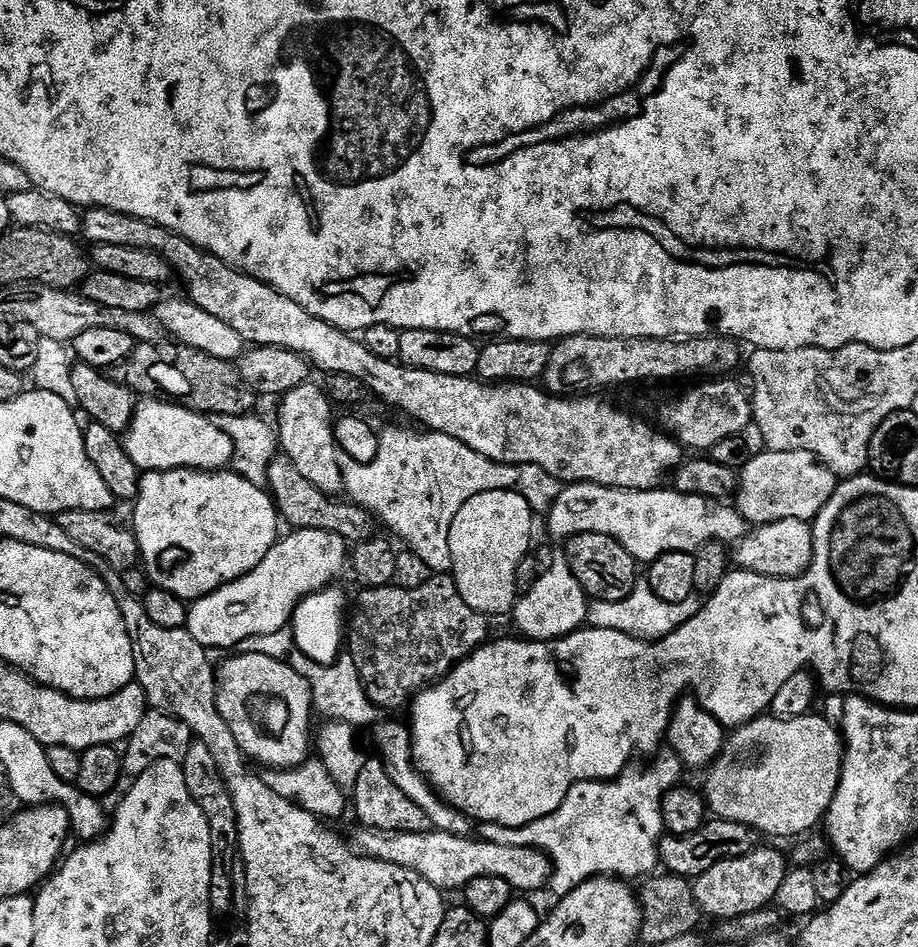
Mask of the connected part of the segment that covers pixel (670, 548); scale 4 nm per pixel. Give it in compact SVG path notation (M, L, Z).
M570 484L561 491L551 510L546 514L548 528L552 535L567 538L582 533L602 533L613 537L624 545L639 563L649 564L664 553L695 553L703 544L718 543L735 546L748 535L750 525L731 503L708 500L704 496L687 496L667 488L652 489L648 492L626 491L621 488L603 488L597 484Z

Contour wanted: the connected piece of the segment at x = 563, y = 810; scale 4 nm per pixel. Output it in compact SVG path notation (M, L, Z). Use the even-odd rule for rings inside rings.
M671 750L661 751L649 764L652 765L645 772L639 772L636 766L629 766L615 780L583 780L568 791L558 810L515 829L515 843L521 844L523 848L536 848L539 852L545 852L552 861L550 892L553 892L553 897L570 894L582 886L582 882L593 880L596 876L614 876L632 882L635 876L647 877L657 871L660 864L660 841L666 832L662 818L662 798L681 783L680 775L685 775L686 769Z

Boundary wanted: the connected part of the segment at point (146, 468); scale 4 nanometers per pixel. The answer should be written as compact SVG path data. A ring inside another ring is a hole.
M144 398L137 403L136 413L123 442L141 473L180 469L218 472L233 463L234 446L215 419L194 412L183 403L169 402L164 398Z

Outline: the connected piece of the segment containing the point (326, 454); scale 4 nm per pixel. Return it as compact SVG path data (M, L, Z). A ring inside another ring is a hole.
M309 382L290 390L279 401L280 424L278 423L278 444L283 455L298 466L298 474L306 478L333 498L344 492L344 475L340 461L342 453L336 447L336 429L334 427L334 405L328 398L327 392L319 383Z

